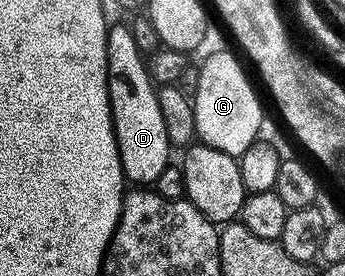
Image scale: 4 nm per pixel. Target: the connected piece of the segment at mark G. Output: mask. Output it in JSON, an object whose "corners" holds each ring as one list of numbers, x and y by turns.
{"corners":[[217,52,206,58,201,68,201,77,197,80,197,101,193,104,193,112,197,115,200,143,238,158,258,143,260,136,257,135,265,124,261,100,244,66,229,52]]}

